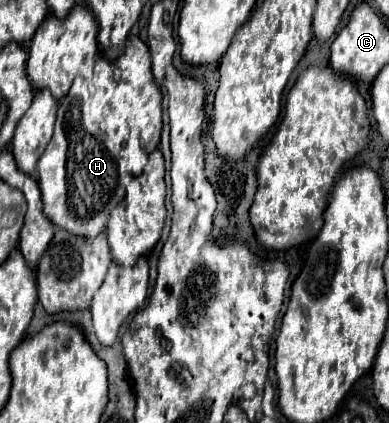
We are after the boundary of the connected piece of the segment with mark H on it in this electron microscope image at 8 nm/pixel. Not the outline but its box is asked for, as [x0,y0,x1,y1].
[39,38,163,240]

